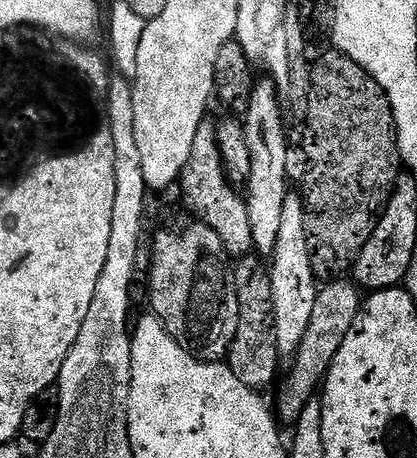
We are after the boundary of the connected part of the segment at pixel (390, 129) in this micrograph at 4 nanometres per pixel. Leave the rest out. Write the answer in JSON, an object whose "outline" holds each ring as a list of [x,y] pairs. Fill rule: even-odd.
{"outline":[[[331,50],[328,56],[323,56],[314,61],[311,69],[311,85],[309,86],[309,114],[305,117],[307,129],[303,132],[303,156],[307,159],[307,181],[301,187],[301,195],[307,210],[307,241],[309,242],[309,262],[313,266],[313,274],[316,281],[330,282],[336,278],[343,278],[352,271],[355,259],[361,254],[365,242],[375,229],[375,223],[383,215],[385,206],[389,202],[391,193],[395,191],[395,183],[401,175],[401,161],[399,147],[397,146],[397,126],[393,122],[393,110],[389,106],[389,98],[381,86],[377,86],[374,78],[364,68],[357,66],[353,58],[349,58],[338,50]]]}

